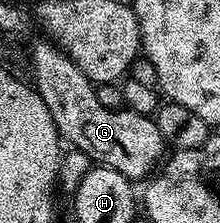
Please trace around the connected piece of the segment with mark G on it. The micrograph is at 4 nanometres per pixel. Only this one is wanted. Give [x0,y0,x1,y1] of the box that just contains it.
[31,38,167,182]

